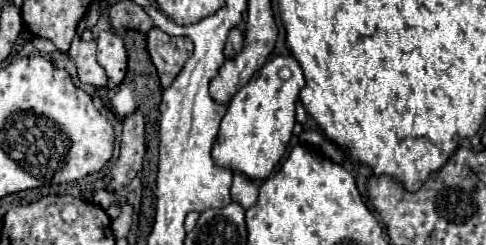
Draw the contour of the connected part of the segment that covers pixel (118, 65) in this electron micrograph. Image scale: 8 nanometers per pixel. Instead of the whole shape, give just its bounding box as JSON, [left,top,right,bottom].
[97,31,127,85]

